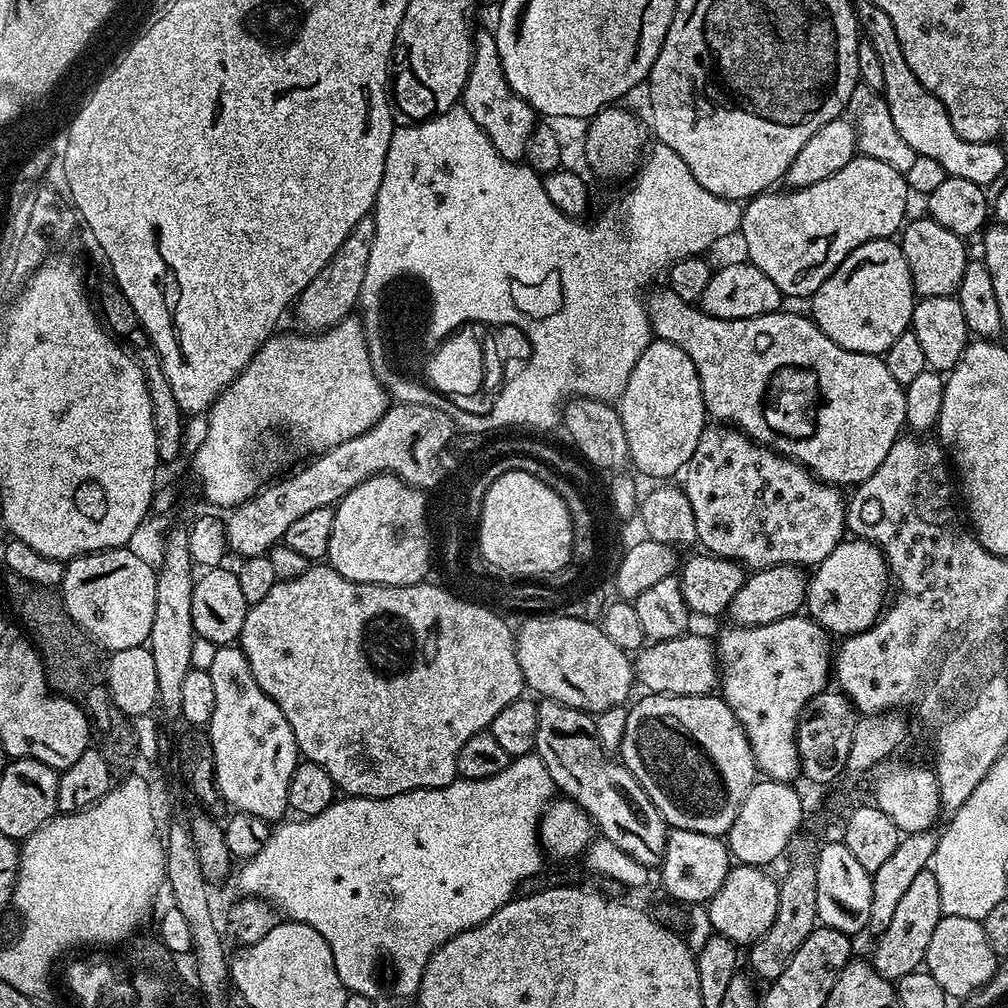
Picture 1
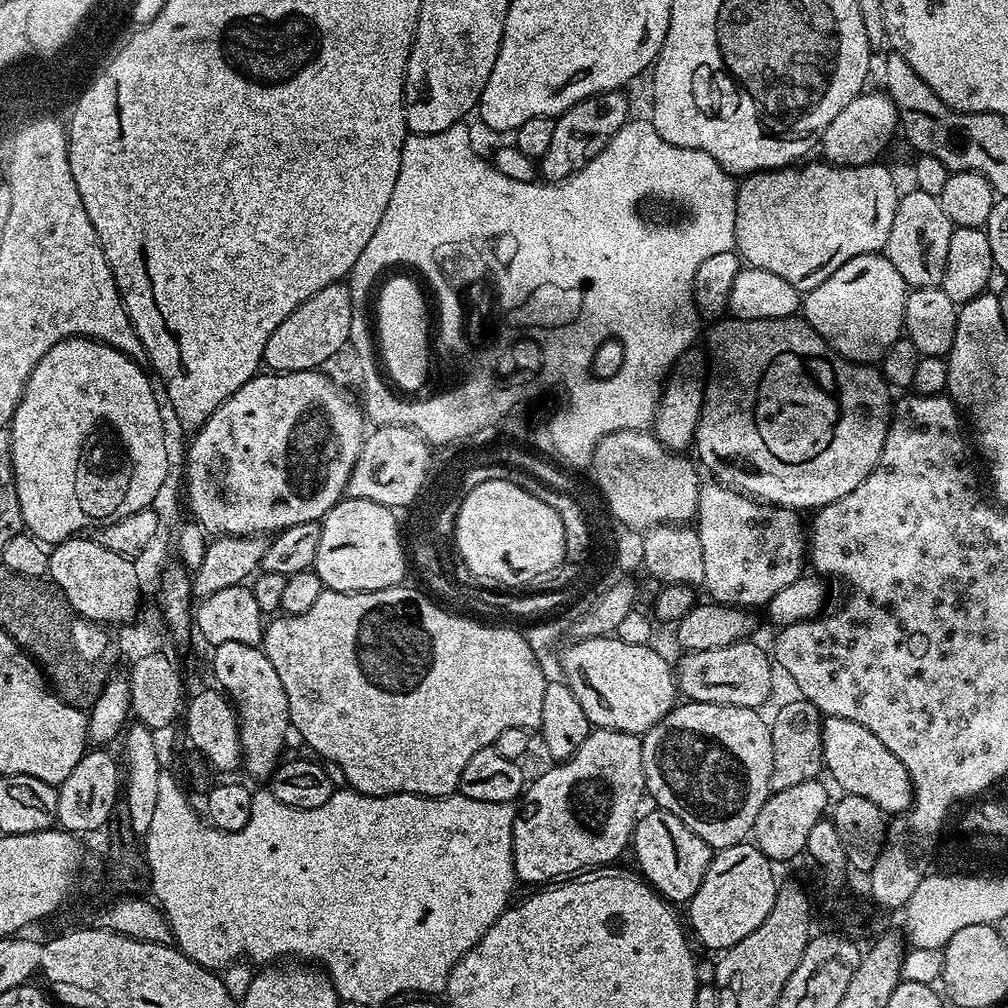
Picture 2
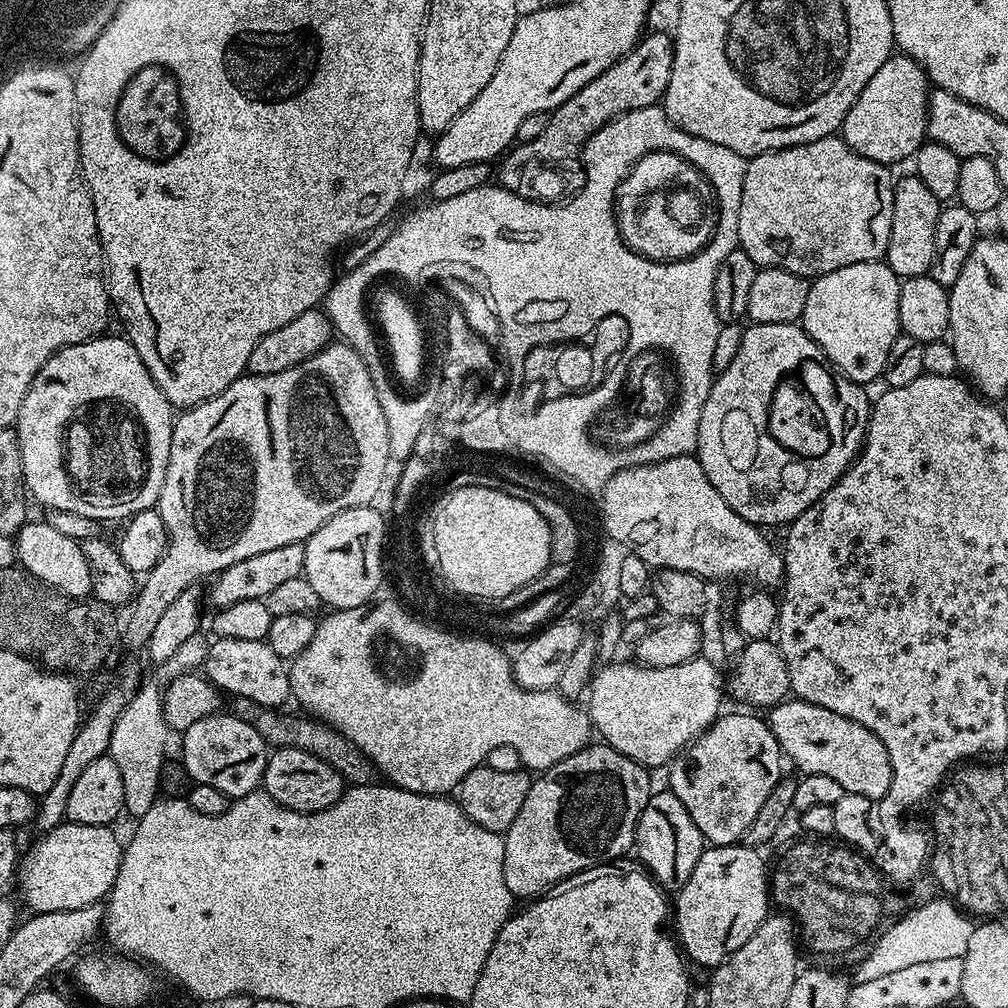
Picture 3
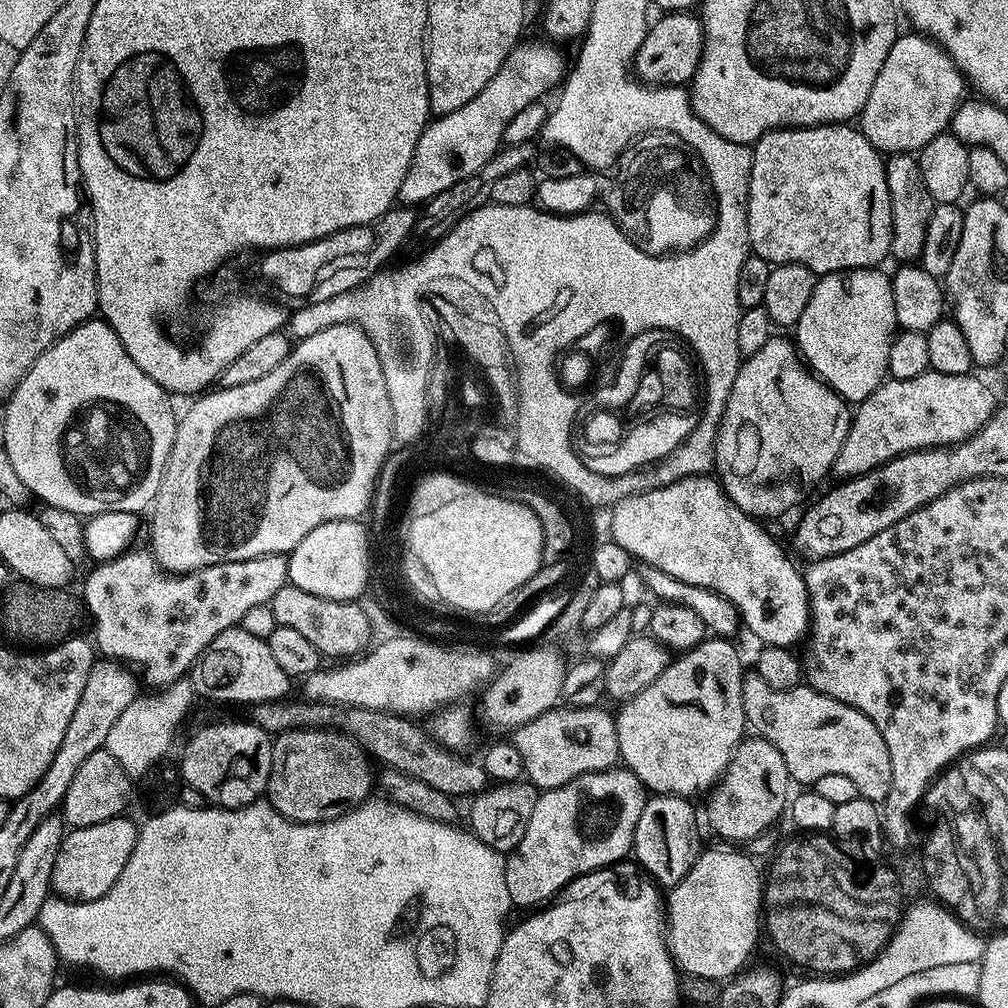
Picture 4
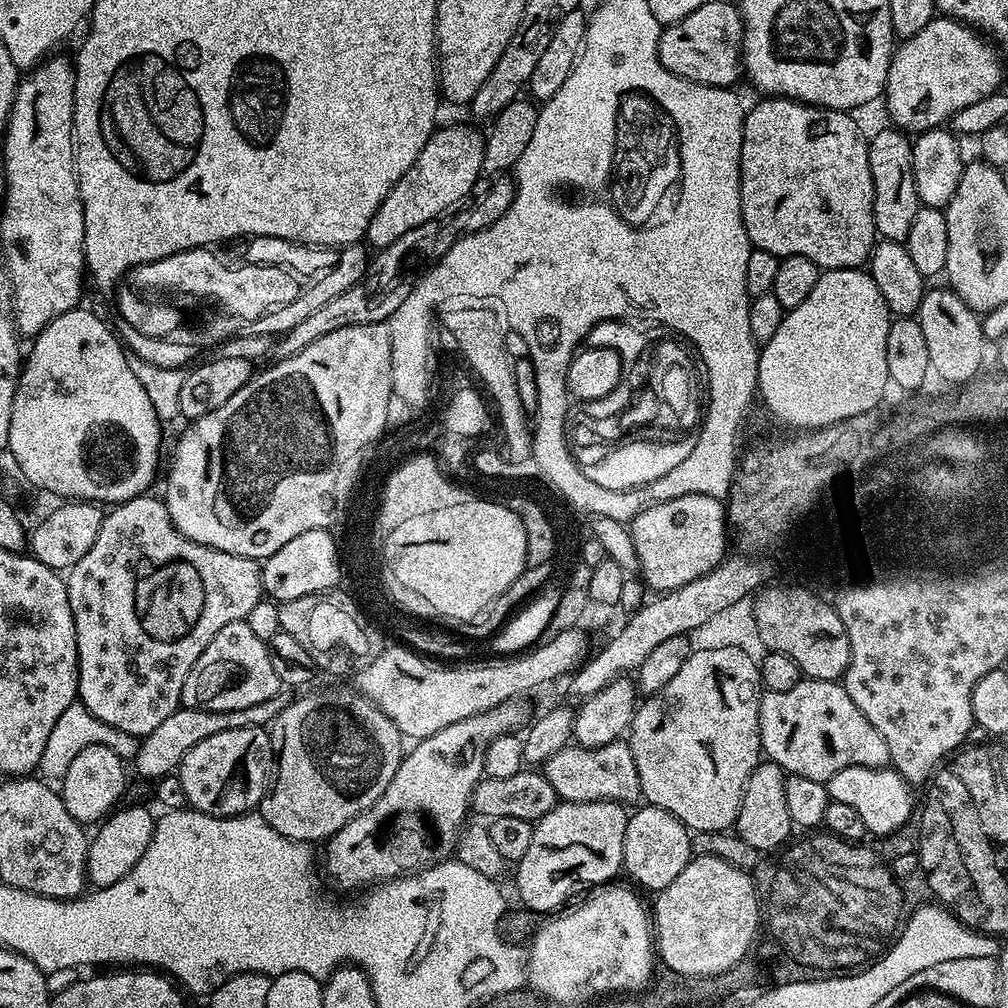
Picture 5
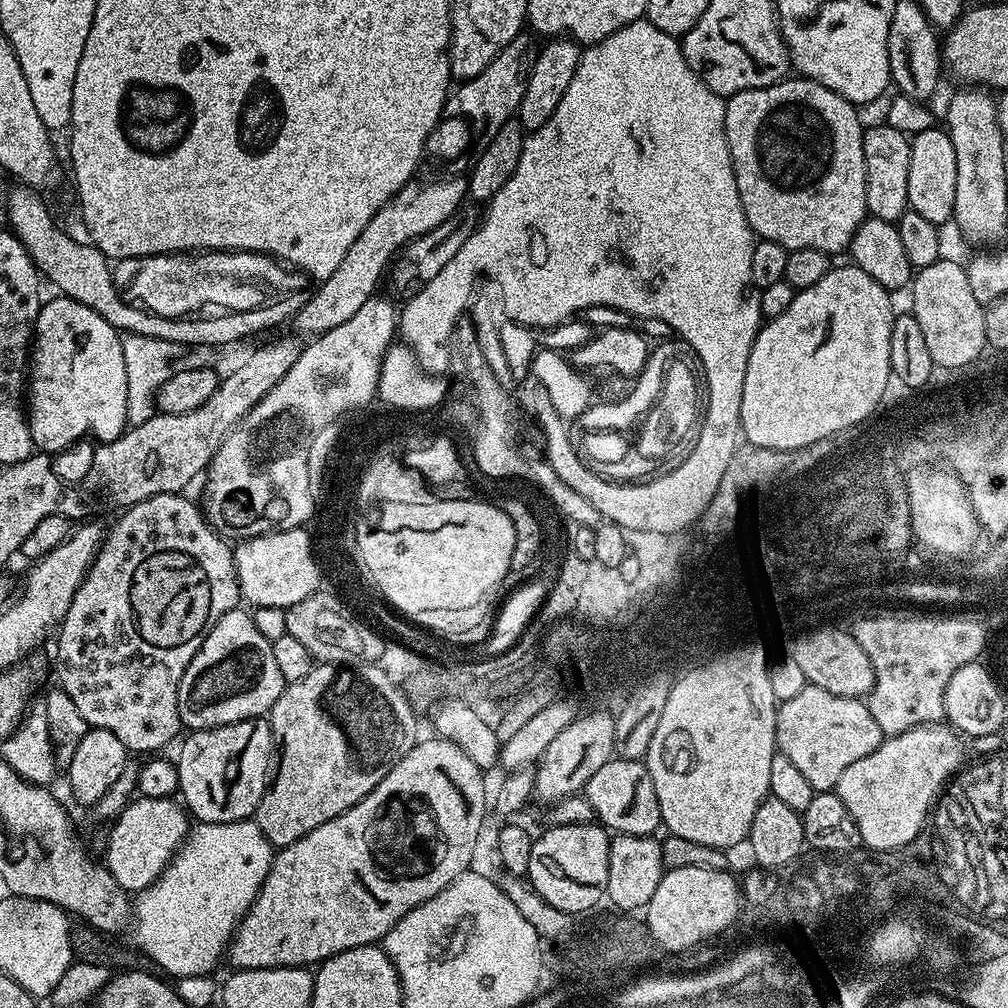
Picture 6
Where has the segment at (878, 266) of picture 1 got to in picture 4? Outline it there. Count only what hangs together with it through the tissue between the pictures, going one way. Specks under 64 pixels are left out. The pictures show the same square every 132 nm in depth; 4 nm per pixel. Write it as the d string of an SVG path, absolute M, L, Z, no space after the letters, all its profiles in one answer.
M879 267L851 268L819 277L814 294L810 294L810 302L806 302L806 310L802 310L802 318L798 318L794 326L794 343L804 363L846 402L859 402L874 394L874 390L878 390L888 376L890 346L898 325L892 282L887 271L880 271L884 270Z

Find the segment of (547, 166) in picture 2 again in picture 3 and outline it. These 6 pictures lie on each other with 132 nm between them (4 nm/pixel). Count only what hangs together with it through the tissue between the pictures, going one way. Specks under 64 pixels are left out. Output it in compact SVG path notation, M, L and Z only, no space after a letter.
M652 32L641 35L640 40L620 60L615 60L598 78L586 82L562 106L558 106L549 115L546 130L538 134L530 142L524 144L524 152L508 164L505 158L501 159L496 174L501 185L518 174L520 166L530 166L530 160L541 160L551 164L559 164L585 151L592 135L603 124L613 120L616 116L626 114L630 110L645 108L651 104L660 104L666 94L666 86L670 86L670 74L674 66L675 43L671 35L664 32Z

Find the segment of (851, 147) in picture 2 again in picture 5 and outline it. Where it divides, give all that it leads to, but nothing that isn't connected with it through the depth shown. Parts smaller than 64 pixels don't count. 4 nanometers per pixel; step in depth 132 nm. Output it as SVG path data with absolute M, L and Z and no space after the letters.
M933 16L918 34L895 45L884 87L889 121L908 134L947 125L962 106L1001 91L1004 64L1000 59L999 47L971 24L953 16Z

